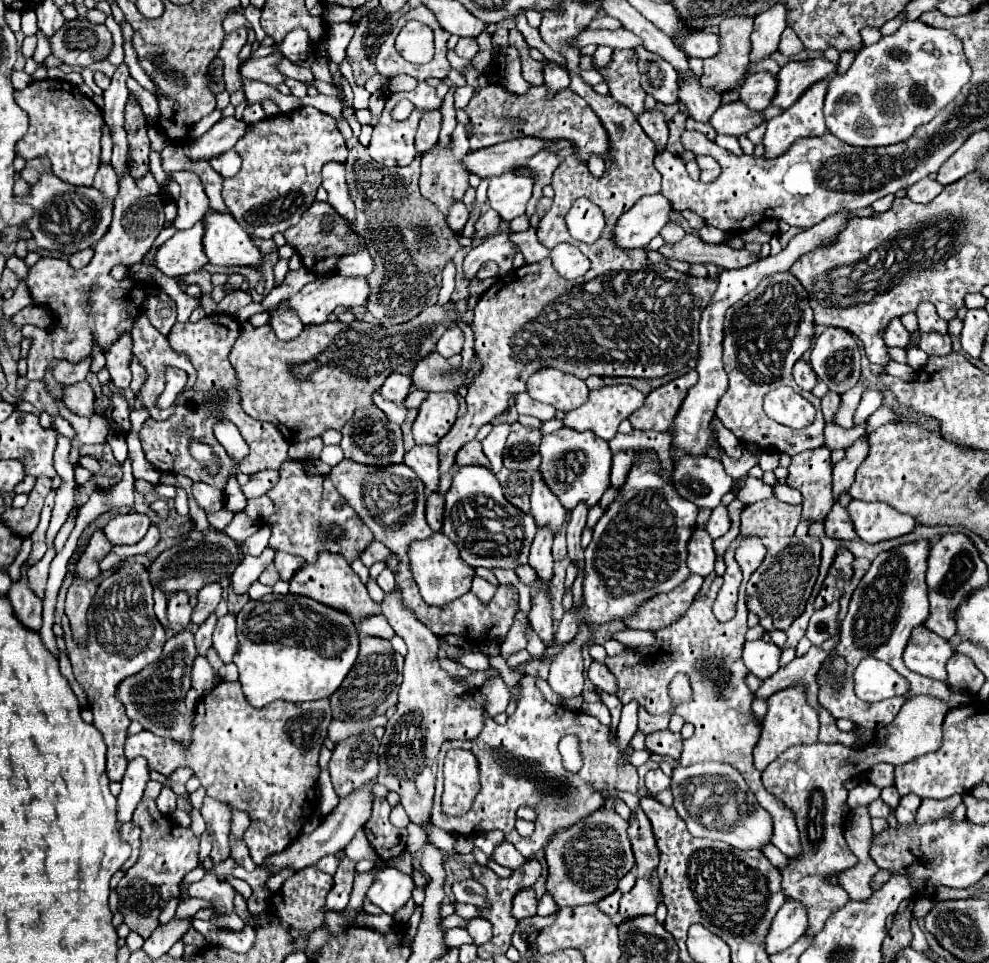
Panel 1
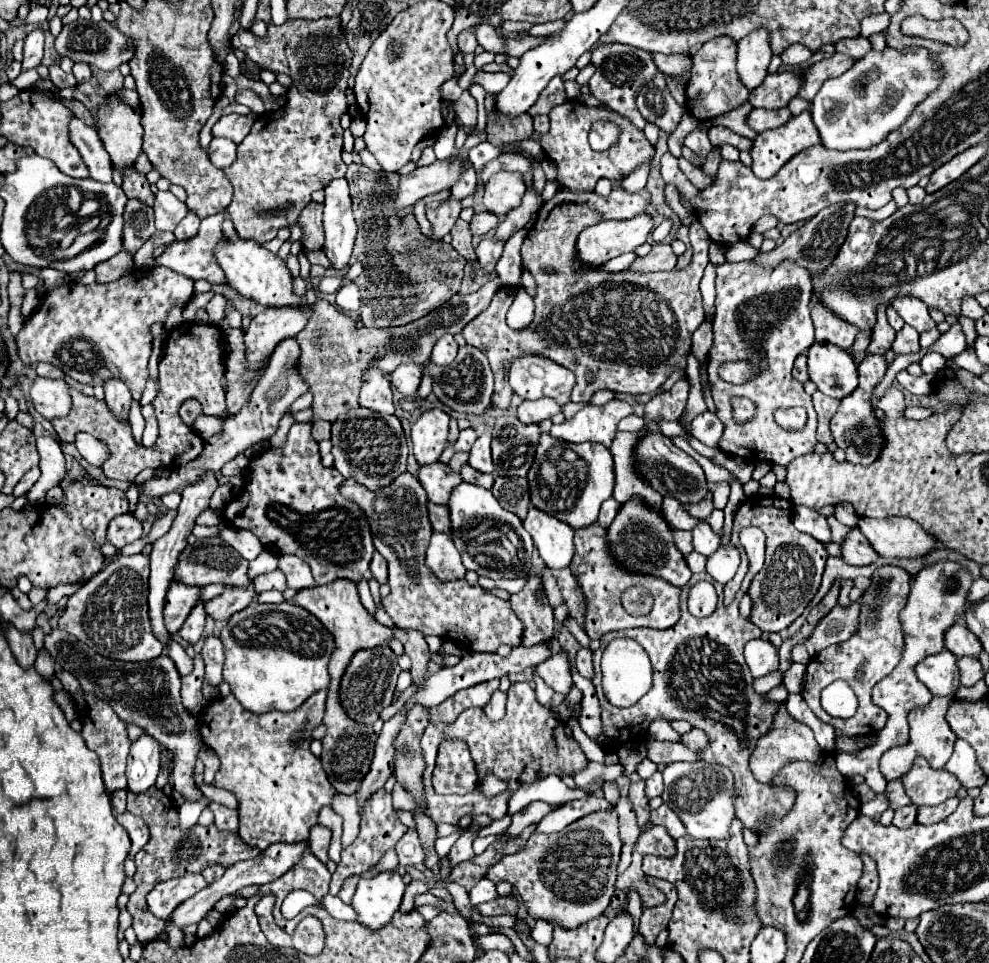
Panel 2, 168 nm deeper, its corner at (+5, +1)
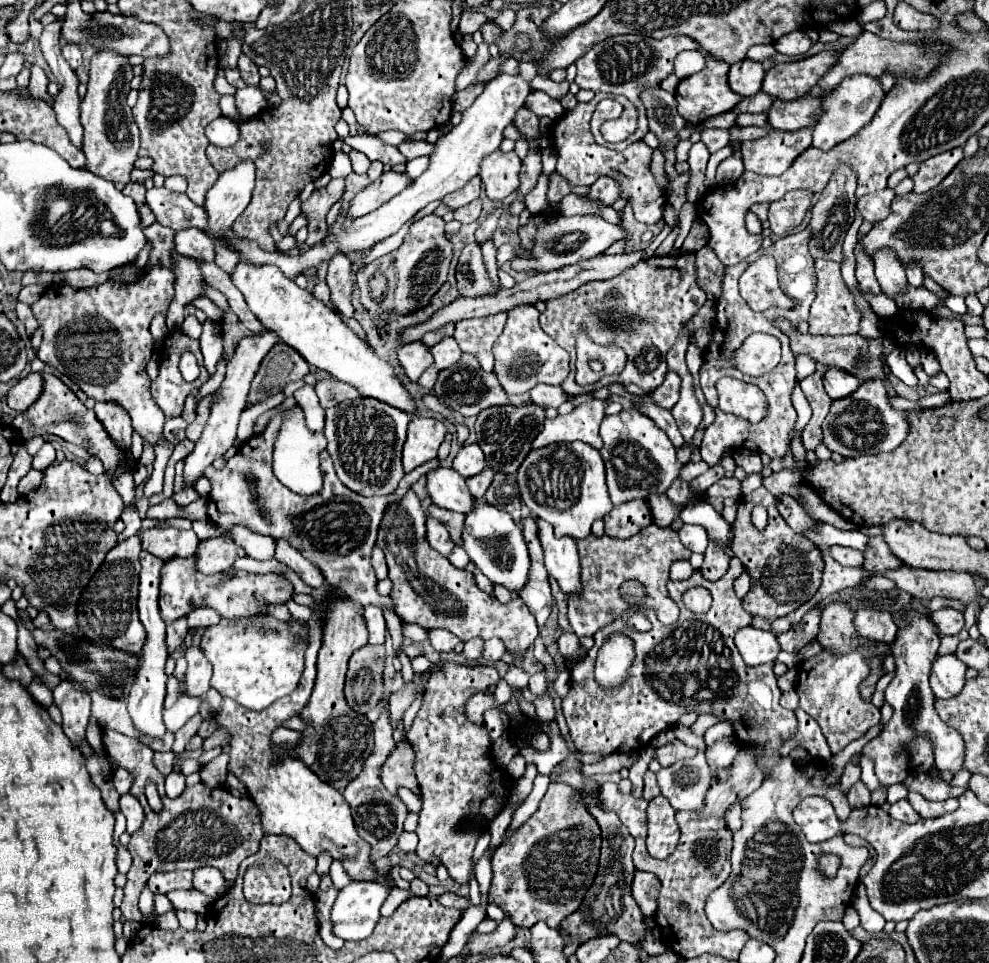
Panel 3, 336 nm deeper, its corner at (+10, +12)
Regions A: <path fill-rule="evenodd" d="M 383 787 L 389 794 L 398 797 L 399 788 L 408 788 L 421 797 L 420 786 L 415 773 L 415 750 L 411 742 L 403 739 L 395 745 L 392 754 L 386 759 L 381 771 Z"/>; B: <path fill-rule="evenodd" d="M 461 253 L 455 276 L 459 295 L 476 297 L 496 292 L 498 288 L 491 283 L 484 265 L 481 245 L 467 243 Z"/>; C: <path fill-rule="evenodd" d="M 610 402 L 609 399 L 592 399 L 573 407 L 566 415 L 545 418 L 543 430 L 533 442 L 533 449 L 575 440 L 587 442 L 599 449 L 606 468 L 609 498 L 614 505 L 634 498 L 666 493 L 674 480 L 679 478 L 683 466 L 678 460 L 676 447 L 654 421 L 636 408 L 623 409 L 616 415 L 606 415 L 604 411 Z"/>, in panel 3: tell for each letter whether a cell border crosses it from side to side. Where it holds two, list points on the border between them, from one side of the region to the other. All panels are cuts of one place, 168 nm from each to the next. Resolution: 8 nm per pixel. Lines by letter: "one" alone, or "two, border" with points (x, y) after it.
A: one
B: one
C: two, border (606, 415), (599, 425), (598, 432), (602, 444), (598, 448)

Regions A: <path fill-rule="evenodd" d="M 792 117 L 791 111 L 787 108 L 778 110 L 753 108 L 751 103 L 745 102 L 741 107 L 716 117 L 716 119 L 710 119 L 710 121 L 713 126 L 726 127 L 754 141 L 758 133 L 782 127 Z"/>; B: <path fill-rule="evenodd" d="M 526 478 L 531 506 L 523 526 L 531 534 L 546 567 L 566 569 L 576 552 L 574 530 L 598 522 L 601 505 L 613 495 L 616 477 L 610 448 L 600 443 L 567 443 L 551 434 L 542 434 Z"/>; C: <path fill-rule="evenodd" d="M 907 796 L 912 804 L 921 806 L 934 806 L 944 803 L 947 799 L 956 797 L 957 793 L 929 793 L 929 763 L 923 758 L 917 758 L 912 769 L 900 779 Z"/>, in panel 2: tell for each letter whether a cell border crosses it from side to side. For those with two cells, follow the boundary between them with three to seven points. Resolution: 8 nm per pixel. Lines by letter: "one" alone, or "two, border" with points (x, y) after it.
A: two, border (753, 108), (747, 116), (747, 123), (757, 133)
B: two, border (531, 506), (554, 515), (574, 529)
C: one

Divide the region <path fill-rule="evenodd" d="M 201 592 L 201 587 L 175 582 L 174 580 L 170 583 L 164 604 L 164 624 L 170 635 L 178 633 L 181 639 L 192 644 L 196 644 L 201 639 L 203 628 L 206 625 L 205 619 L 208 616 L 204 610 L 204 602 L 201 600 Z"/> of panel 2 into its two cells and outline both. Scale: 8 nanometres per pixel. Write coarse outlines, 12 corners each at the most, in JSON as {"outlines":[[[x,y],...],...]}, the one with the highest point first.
{"outlines":[[[173,582],[164,604],[164,624],[178,633],[202,602],[202,588]],[[204,602],[191,610],[179,637],[196,644],[206,625]]]}

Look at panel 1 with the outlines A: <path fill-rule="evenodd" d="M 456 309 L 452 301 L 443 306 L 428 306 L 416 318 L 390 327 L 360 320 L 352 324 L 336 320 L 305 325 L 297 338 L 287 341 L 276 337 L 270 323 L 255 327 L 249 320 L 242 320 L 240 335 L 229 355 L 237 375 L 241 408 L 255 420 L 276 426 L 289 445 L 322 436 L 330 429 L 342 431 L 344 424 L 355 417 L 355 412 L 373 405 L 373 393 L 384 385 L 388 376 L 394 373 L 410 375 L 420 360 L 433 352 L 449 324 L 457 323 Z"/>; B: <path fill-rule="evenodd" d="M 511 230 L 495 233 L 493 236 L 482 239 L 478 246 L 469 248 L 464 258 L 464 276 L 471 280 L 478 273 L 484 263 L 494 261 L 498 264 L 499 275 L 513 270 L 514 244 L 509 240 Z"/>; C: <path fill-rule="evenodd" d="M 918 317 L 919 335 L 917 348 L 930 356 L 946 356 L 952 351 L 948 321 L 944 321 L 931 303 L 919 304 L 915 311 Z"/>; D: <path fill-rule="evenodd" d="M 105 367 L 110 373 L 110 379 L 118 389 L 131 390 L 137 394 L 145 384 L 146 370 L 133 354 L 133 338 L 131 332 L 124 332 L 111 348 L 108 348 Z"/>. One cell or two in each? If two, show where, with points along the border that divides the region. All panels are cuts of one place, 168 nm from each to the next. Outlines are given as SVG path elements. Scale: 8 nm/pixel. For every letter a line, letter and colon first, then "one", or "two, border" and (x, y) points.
A: one
B: one
C: two, border (919, 331), (938, 331), (948, 334)
D: two, border (133, 356), (129, 362), (131, 386)

